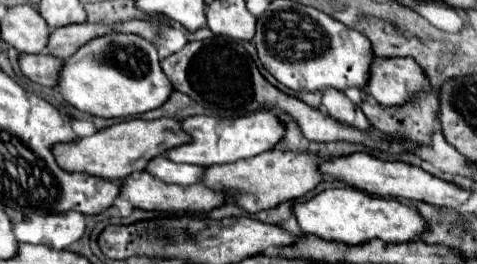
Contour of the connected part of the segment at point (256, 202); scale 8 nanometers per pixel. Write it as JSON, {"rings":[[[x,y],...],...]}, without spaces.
{"rings":[[[271,150],[263,152],[251,160],[239,160],[235,164],[221,164],[221,166],[209,166],[203,174],[203,184],[211,190],[221,190],[225,194],[235,196],[235,204],[245,208],[247,212],[261,212],[271,210],[287,200],[297,200],[309,194],[325,180],[323,172],[319,170],[321,162],[325,158],[307,154],[307,152],[281,152]]]}

